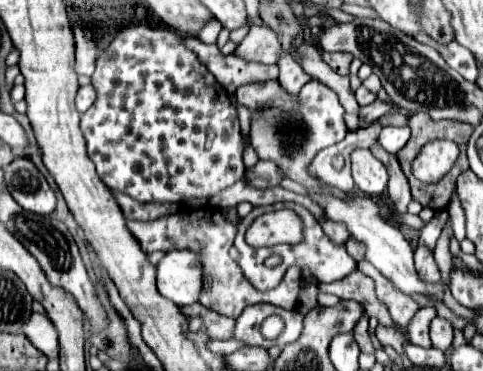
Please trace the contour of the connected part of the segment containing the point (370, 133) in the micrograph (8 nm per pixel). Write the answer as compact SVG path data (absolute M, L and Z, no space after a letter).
M370 124L368 128L360 128L358 132L348 132L342 142L316 154L314 162L310 164L310 174L314 174L314 178L320 178L328 186L352 192L354 180L350 174L350 154L356 148L370 148L380 130L382 128L378 124Z

